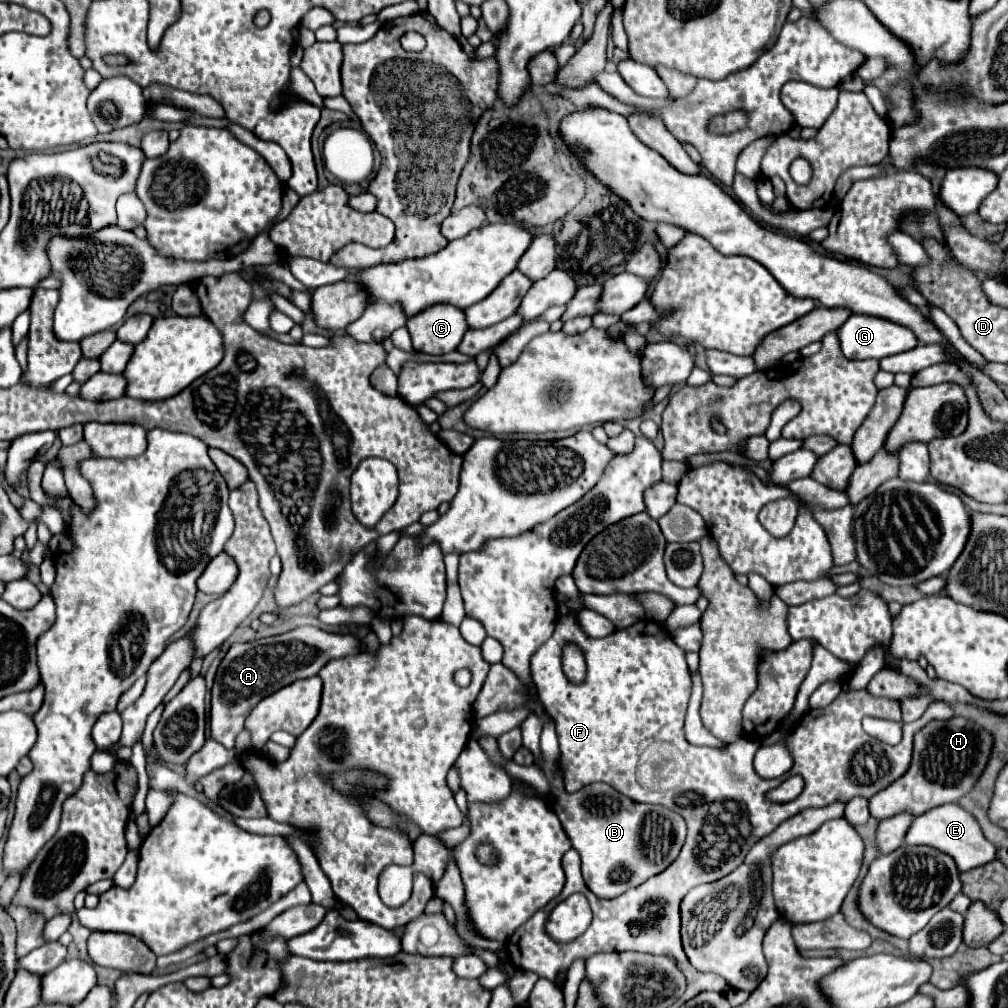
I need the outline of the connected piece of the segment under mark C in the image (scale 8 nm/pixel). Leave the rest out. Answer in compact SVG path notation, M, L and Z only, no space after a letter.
M435 304L435 308L427 308L427 312L419 312L407 320L407 328L413 340L413 348L427 354L447 354L457 350L463 340L463 334L469 330L465 312L451 304Z

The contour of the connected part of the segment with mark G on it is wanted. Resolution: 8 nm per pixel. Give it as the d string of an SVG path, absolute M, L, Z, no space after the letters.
M853 314L843 324L843 328L837 330L837 334L839 334L839 340L841 340L843 354L851 360L863 360L863 358L881 360L885 356L893 356L893 354L899 354L899 352L913 350L919 344L919 340L915 338L915 334L909 328L905 328L901 324L895 324L891 320L885 320L885 318L865 316L865 314Z

